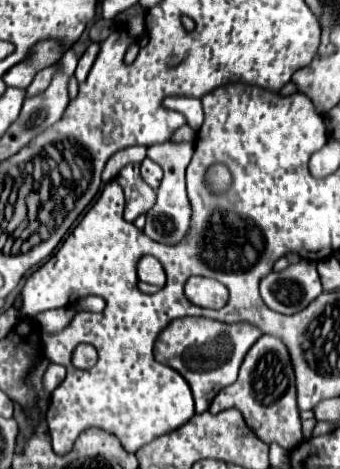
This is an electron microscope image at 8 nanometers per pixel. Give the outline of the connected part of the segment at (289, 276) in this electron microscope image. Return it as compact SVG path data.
M301 259L281 273L269 273L261 279L261 299L277 313L293 315L305 309L317 295L321 295L321 281L313 261Z

